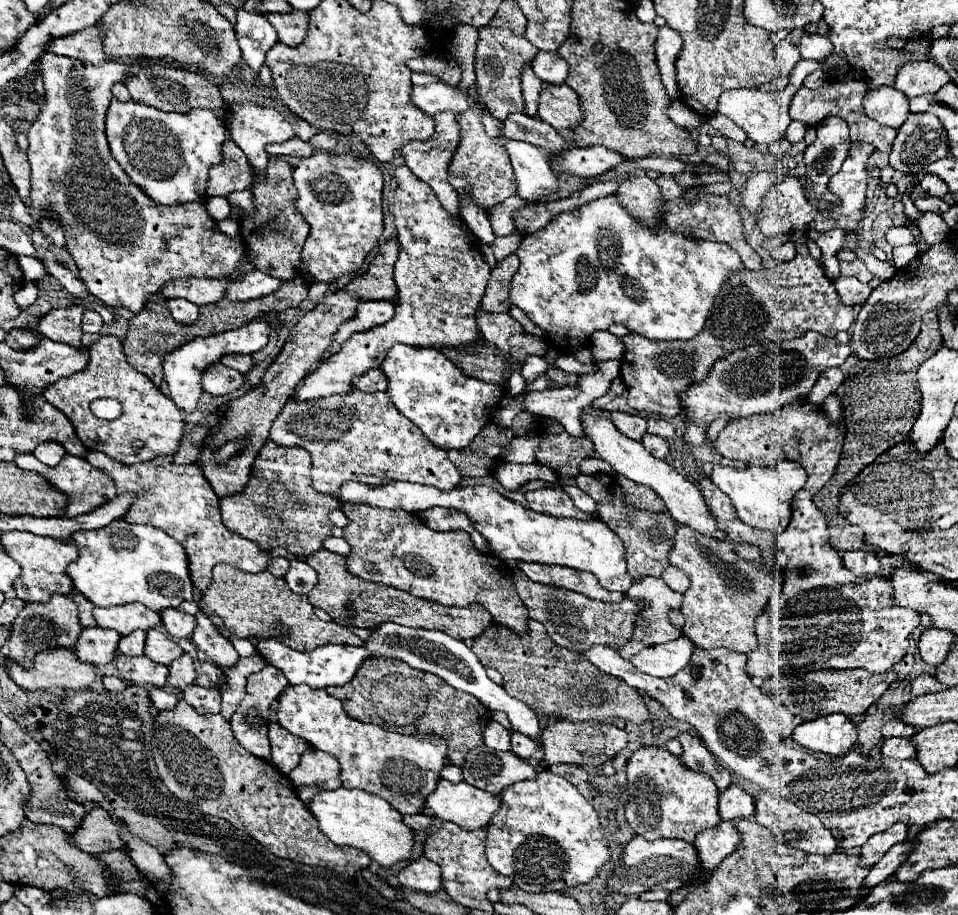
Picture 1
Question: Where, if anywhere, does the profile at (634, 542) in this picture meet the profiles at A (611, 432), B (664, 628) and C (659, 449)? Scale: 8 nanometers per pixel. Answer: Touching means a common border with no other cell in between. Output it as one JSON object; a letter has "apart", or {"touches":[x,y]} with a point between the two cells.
{"A":{"touches":[670,515]},"B":{"touches":[647,576]},"C":"apart"}

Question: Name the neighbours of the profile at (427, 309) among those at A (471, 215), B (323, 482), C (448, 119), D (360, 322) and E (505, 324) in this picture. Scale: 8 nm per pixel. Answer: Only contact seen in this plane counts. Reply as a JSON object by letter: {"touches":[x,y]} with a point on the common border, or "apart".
{"A":{"touches":[470,229]},"B":{"touches":[322,397]},"C":{"touches":[432,189]},"D":{"touches":[381,323]},"E":{"touches":[477,325]}}

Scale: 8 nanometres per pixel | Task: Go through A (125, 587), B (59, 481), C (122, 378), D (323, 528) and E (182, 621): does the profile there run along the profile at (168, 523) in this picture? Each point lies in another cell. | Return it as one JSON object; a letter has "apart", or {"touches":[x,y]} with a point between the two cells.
{"A":{"touches":[170,537]},"B":{"touches":[105,472]},"C":{"touches":[116,459]},"D":{"touches":[238,533]},"E":"apart"}

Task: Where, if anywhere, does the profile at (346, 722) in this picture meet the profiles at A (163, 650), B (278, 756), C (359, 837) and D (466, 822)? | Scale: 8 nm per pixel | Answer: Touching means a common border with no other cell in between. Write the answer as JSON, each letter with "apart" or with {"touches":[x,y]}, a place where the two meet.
{"A":"apart","B":{"touches":[292,733]},"C":{"touches":[374,794]},"D":{"touches":[431,793]}}

